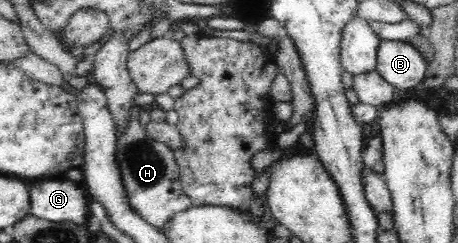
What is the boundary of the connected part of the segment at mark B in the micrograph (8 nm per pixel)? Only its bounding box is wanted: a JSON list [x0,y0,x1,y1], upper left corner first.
[376,40,427,91]

